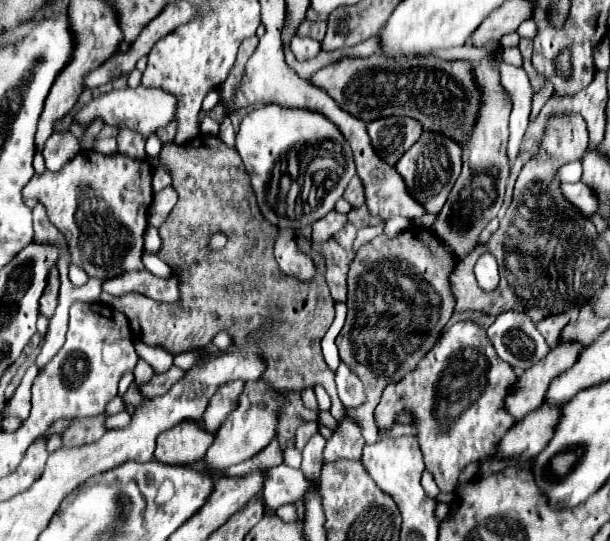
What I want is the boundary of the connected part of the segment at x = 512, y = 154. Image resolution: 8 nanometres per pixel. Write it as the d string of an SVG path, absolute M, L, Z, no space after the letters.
M501 61L499 65L501 71L501 83L509 91L511 101L513 101L513 111L511 111L511 123L509 123L509 163L515 161L519 153L519 145L523 139L523 133L529 123L529 113L531 113L531 99L533 99L533 85L521 67L507 65Z

